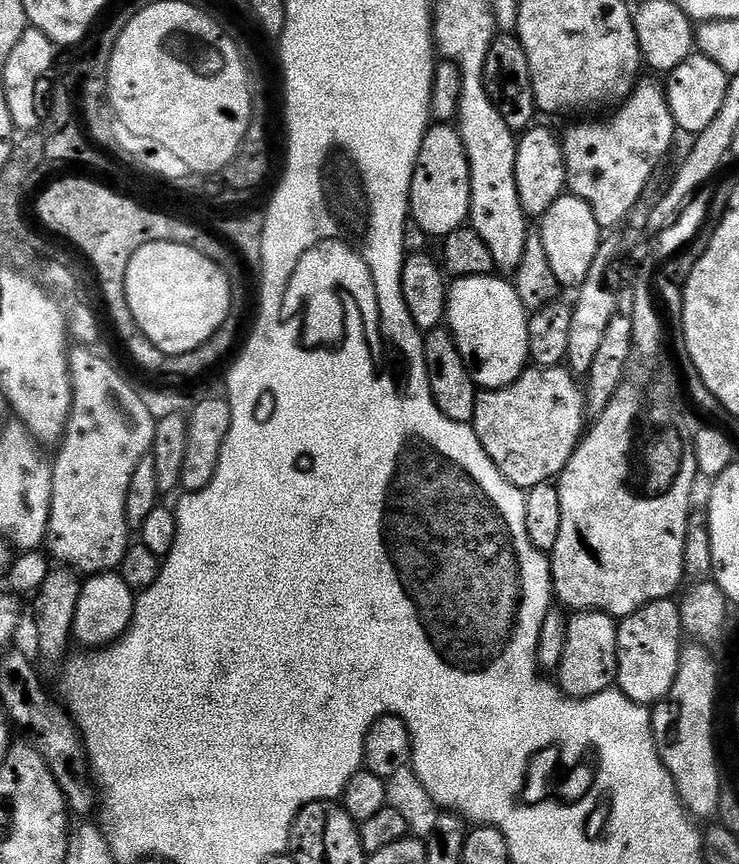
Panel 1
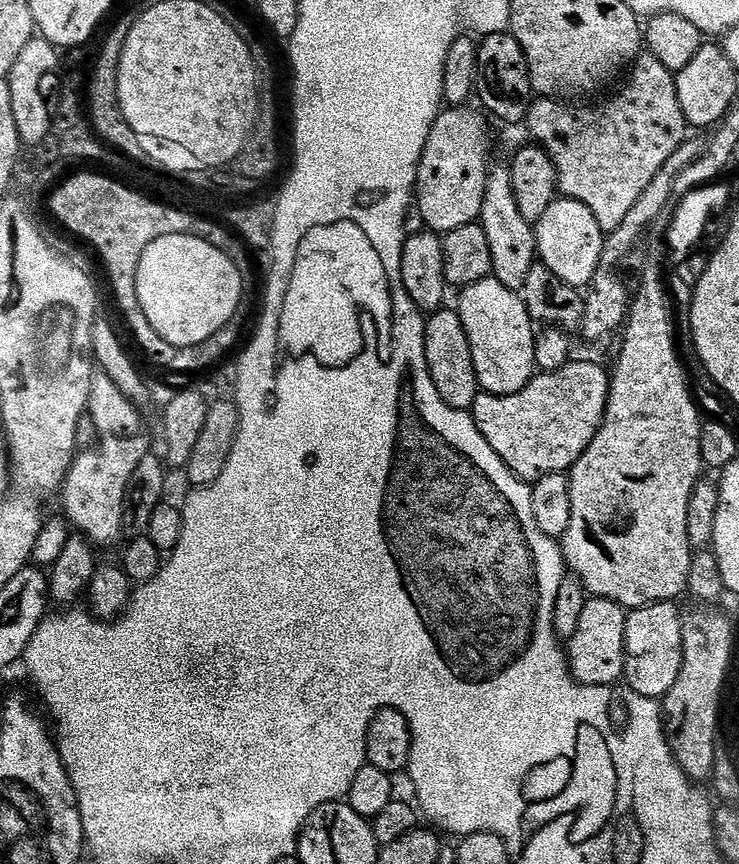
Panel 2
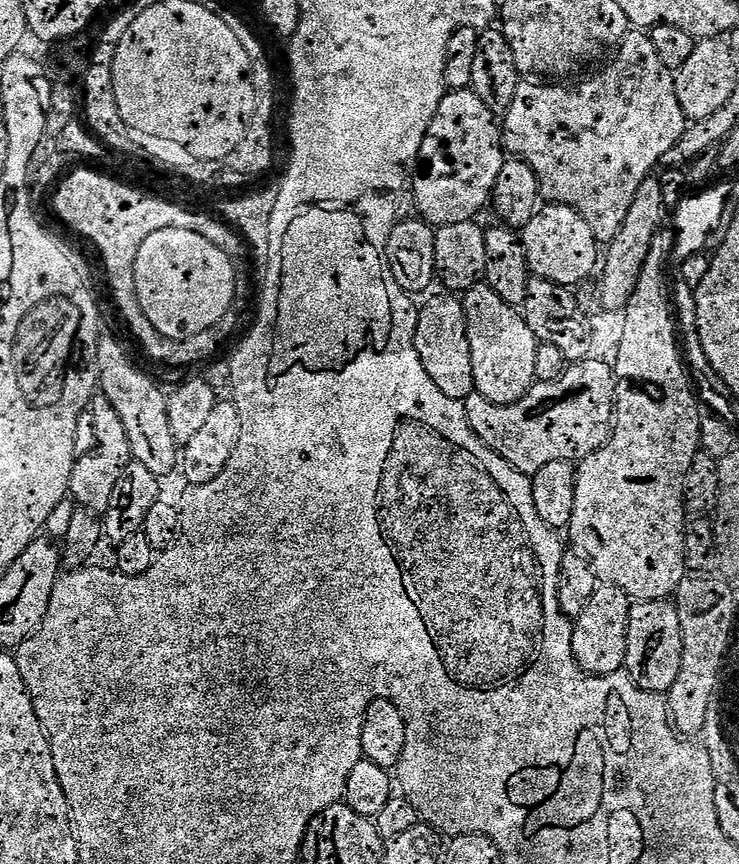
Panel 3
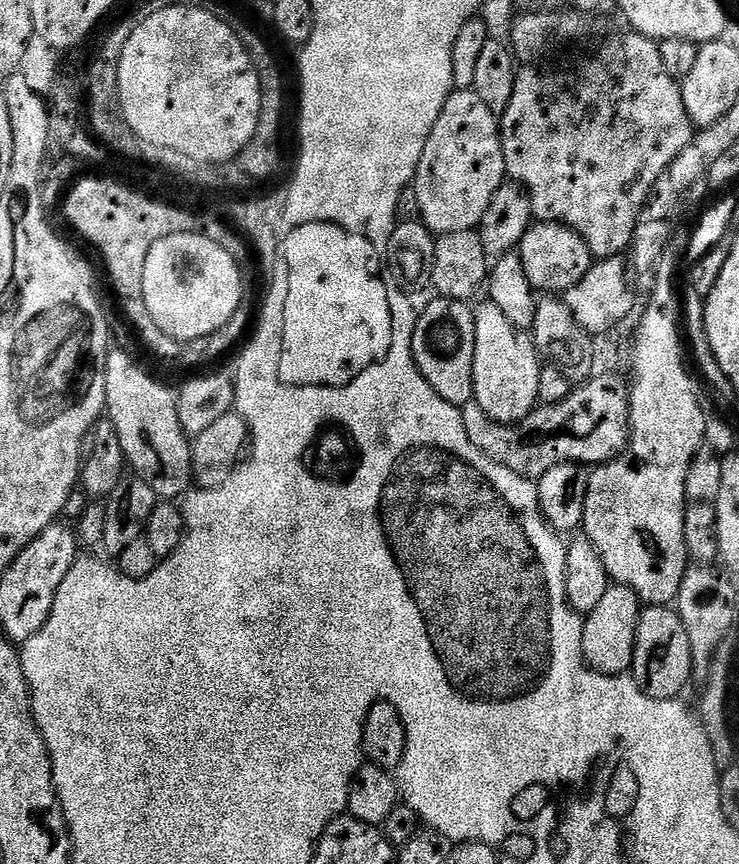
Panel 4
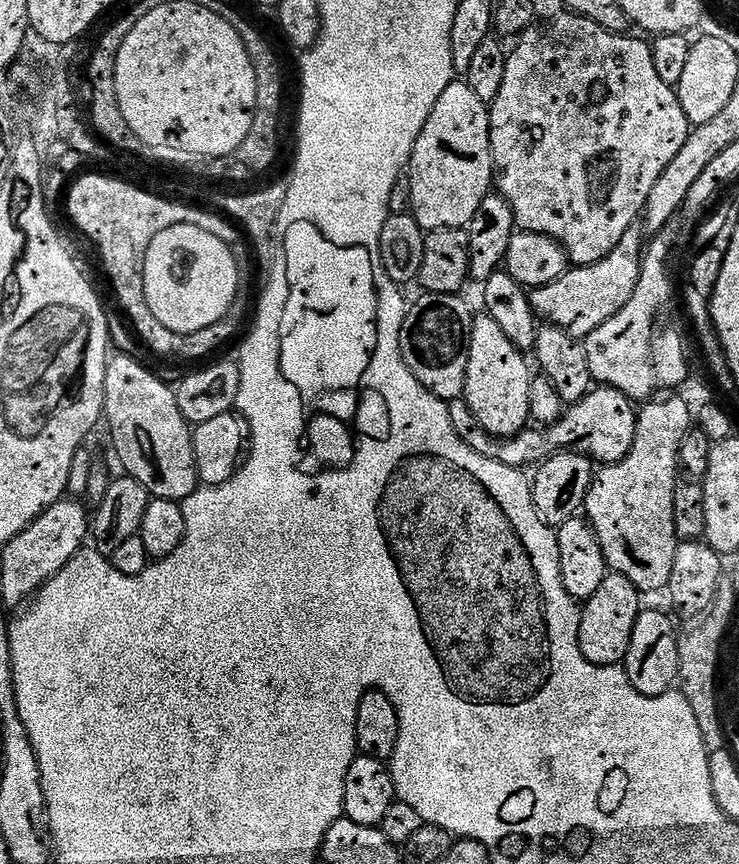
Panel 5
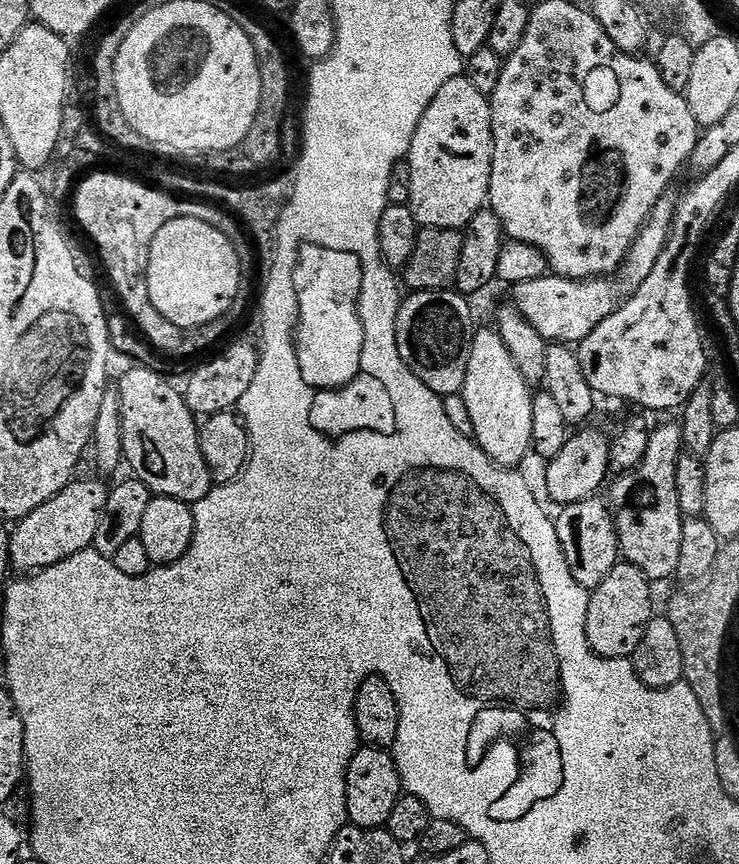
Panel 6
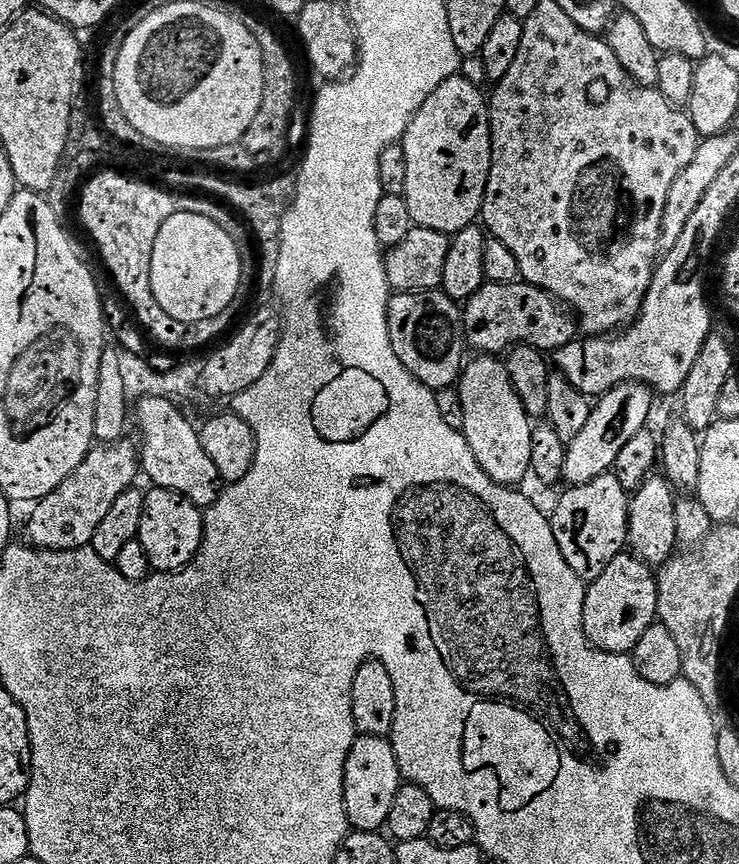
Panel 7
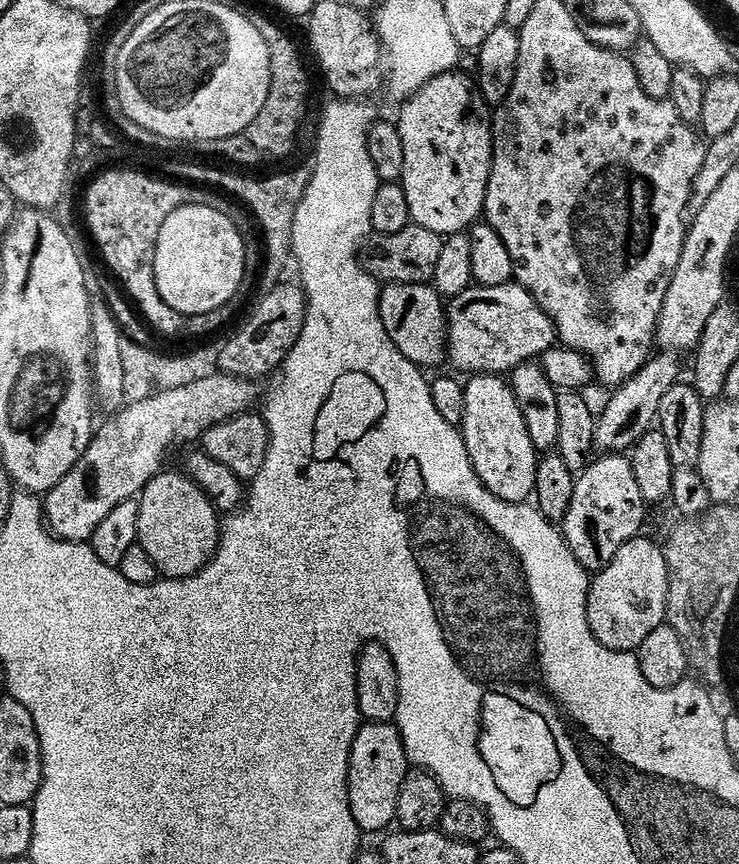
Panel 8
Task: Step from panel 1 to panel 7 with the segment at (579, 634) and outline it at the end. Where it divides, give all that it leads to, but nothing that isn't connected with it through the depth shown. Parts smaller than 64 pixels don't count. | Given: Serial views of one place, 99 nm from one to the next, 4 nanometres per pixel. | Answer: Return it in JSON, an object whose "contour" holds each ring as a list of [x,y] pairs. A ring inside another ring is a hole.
{"contour":[[[621,554],[602,570],[597,580],[587,585],[584,594],[584,632],[588,635],[588,643],[602,652],[631,653],[638,646],[638,638],[646,634],[650,625],[657,623],[656,607],[658,606],[658,590],[653,569],[635,554]]]}

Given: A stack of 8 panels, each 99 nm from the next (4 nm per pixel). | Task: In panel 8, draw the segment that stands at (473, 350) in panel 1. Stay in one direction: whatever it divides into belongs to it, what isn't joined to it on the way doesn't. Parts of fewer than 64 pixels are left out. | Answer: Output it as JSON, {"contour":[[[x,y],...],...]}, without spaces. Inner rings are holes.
{"contour":[[[476,374],[469,380],[472,381],[464,384],[464,419],[460,421],[458,427],[462,433],[464,449],[475,476],[481,481],[486,491],[502,502],[525,503],[533,495],[536,487],[538,453],[530,442],[526,424],[511,387],[505,381],[503,384],[500,381],[503,379],[496,374]]]}

